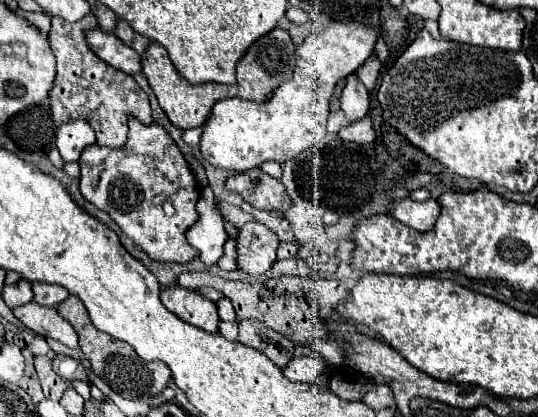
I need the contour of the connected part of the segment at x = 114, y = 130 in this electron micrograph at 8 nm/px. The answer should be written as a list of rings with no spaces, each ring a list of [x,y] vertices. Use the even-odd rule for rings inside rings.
[[[90,13],[86,19],[70,23],[60,17],[52,17],[52,29],[48,33],[50,49],[58,63],[54,87],[50,89],[52,117],[58,125],[72,119],[84,119],[96,133],[96,141],[102,147],[122,149],[128,141],[128,119],[136,117],[144,125],[152,125],[152,109],[148,95],[136,85],[136,81],[98,59],[84,43],[84,31],[94,29],[98,23]]]

